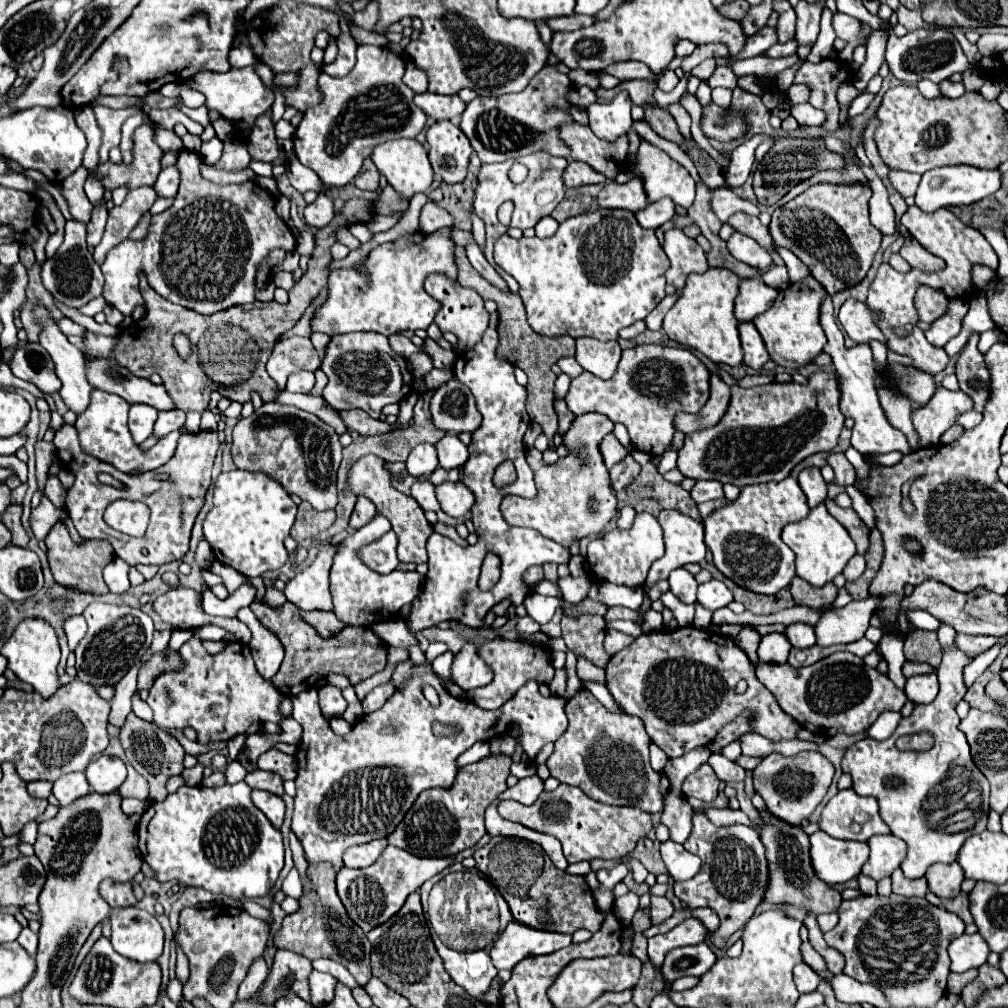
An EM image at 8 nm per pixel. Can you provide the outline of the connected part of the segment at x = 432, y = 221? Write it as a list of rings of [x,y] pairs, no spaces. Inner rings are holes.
[[[427,202],[421,210],[421,218],[419,218],[419,226],[421,230],[427,234],[427,232],[435,232],[439,228],[445,228],[445,226],[453,226],[453,218],[447,210],[439,208],[435,202]]]

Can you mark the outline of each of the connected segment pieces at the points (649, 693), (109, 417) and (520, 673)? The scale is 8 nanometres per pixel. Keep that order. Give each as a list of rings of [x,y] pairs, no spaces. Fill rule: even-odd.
[[[687,626],[687,628],[669,630],[669,632],[643,634],[643,636],[639,636],[639,640],[635,640],[633,644],[623,648],[615,656],[611,656],[611,660],[605,666],[605,672],[607,672],[609,692],[625,708],[627,714],[639,716],[643,720],[649,738],[659,748],[663,748],[669,758],[683,756],[685,752],[689,752],[693,748],[707,746],[717,736],[717,732],[725,724],[733,722],[737,718],[737,714],[741,714],[745,708],[751,708],[751,712],[753,712],[753,720],[751,720],[753,732],[757,732],[773,742],[795,740],[797,732],[799,732],[799,724],[795,720],[791,720],[791,716],[787,716],[779,708],[779,704],[773,700],[771,692],[755,676],[755,666],[749,660],[749,656],[745,654],[745,650],[741,650],[737,644],[733,644],[733,640],[729,640],[713,630],[697,630],[693,626]],[[741,678],[747,680],[747,692],[737,694],[735,686]]]
[[[93,388],[91,404],[87,406],[87,412],[81,412],[75,422],[75,428],[79,432],[79,444],[81,444],[83,452],[115,466],[117,470],[121,470],[125,474],[147,472],[147,470],[155,470],[155,468],[163,466],[175,454],[179,432],[169,432],[153,448],[141,450],[139,444],[133,442],[133,436],[127,428],[127,410],[129,410],[129,404],[123,398]]]
[[[495,638],[491,642],[477,644],[477,650],[479,650],[479,656],[491,666],[491,670],[495,674],[491,684],[467,692],[467,698],[471,702],[475,702],[483,710],[495,710],[495,708],[503,706],[529,680],[537,680],[539,684],[549,684],[553,680],[555,668],[551,664],[551,650],[545,648],[545,646],[541,646],[541,644],[531,644],[531,642],[523,642],[523,640]]]

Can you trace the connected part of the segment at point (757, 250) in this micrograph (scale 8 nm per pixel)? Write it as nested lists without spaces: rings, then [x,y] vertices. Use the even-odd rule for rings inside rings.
[[[735,232],[727,240],[727,248],[737,260],[741,260],[741,262],[745,262],[745,264],[749,264],[749,266],[753,266],[753,268],[757,268],[761,272],[769,270],[771,264],[773,264],[771,254],[763,246],[759,246],[753,238],[749,238],[749,236],[741,234],[741,232]]]

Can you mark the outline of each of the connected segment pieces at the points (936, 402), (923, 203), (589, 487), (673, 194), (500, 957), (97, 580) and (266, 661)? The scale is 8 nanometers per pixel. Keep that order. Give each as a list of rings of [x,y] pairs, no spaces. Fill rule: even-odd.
[[[945,386],[937,388],[931,398],[933,406],[927,404],[913,412],[913,426],[921,438],[921,446],[935,446],[939,436],[955,424],[959,414],[973,410],[973,400],[967,398],[963,390],[947,390]]]
[[[973,166],[935,168],[923,174],[919,188],[917,188],[915,204],[925,212],[933,212],[943,206],[965,206],[965,204],[973,204],[973,202],[983,200],[985,196],[995,194],[999,186],[1001,186],[1001,174],[997,170],[981,170]]]
[[[587,412],[583,416],[575,416],[571,428],[563,436],[563,446],[569,450],[565,458],[559,458],[555,464],[545,466],[540,454],[534,455],[535,448],[529,448],[526,460],[535,472],[537,496],[535,498],[519,498],[509,494],[501,502],[503,518],[511,526],[527,526],[541,532],[545,538],[551,538],[563,548],[571,548],[573,542],[579,542],[587,536],[599,536],[609,520],[617,516],[617,496],[611,488],[609,470],[603,464],[603,456],[599,452],[599,440],[605,438],[607,432],[613,430],[613,422],[599,414]]]
[[[645,140],[637,152],[635,174],[643,178],[649,202],[657,202],[667,196],[677,206],[689,208],[695,200],[695,180],[687,168]]]
[[[511,920],[507,928],[493,942],[491,958],[497,970],[511,970],[519,960],[527,956],[551,954],[571,944],[569,934],[555,934],[547,930],[535,930],[517,920]]]
[[[57,522],[47,538],[47,558],[51,564],[51,572],[53,578],[57,580],[57,584],[63,584],[65,588],[75,588],[79,592],[91,592],[91,594],[107,594],[107,584],[103,580],[103,568],[115,558],[113,546],[107,540],[85,540],[81,544],[71,540],[71,534],[67,530],[67,526],[63,522]]]
[[[241,608],[237,612],[237,618],[241,622],[245,622],[253,634],[249,648],[251,648],[251,654],[253,654],[259,674],[263,678],[273,678],[283,660],[281,640],[275,636],[275,632],[267,632],[267,628],[263,628],[263,624],[259,624],[259,620],[251,612],[251,608]]]

